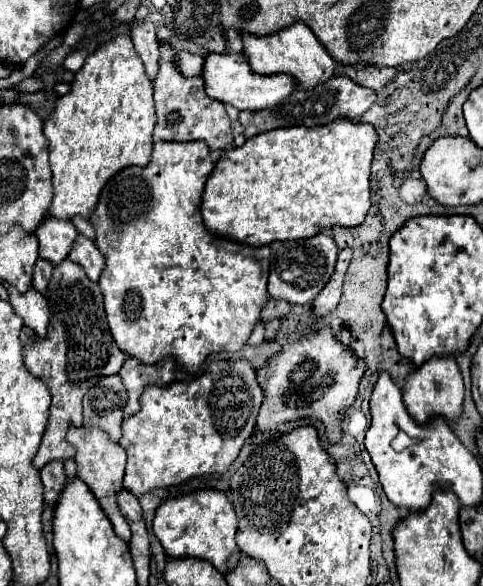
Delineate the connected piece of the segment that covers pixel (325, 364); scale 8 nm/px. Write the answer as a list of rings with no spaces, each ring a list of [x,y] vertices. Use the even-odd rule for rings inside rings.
[[[330,327],[304,333],[302,339],[296,341],[286,341],[282,349],[256,373],[264,391],[262,409],[258,413],[258,429],[278,429],[278,425],[286,421],[316,417],[326,425],[330,443],[338,443],[342,437],[344,411],[356,401],[358,383],[364,371],[366,363],[362,363]]]

